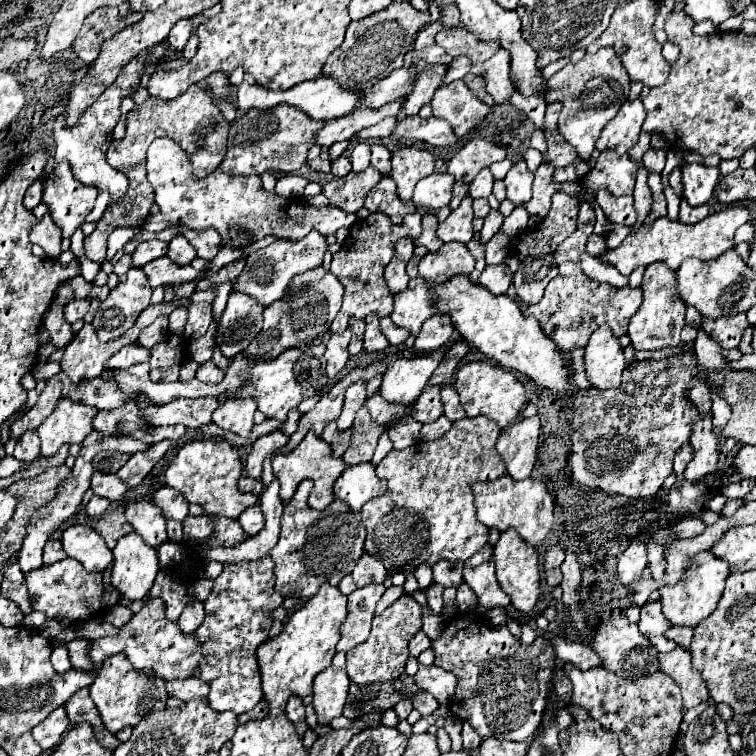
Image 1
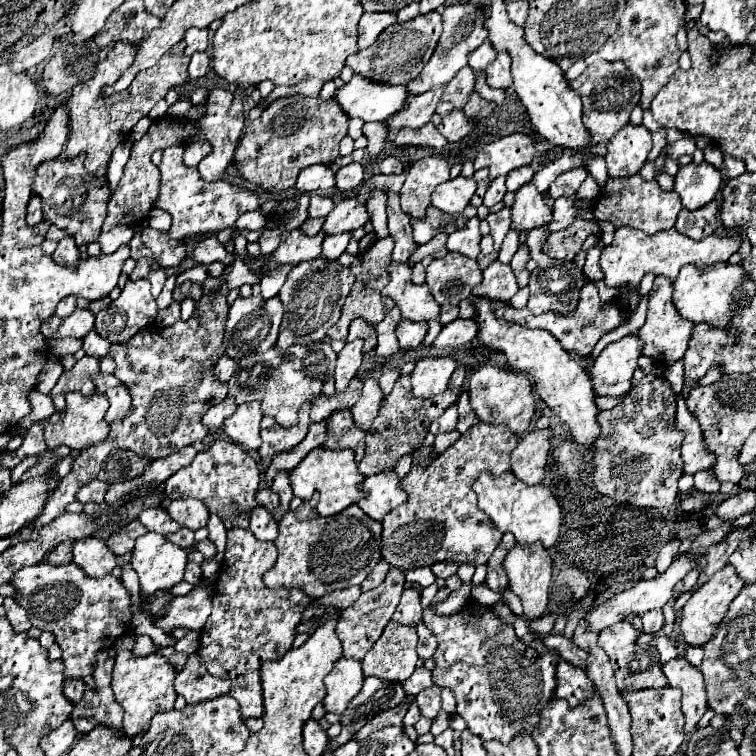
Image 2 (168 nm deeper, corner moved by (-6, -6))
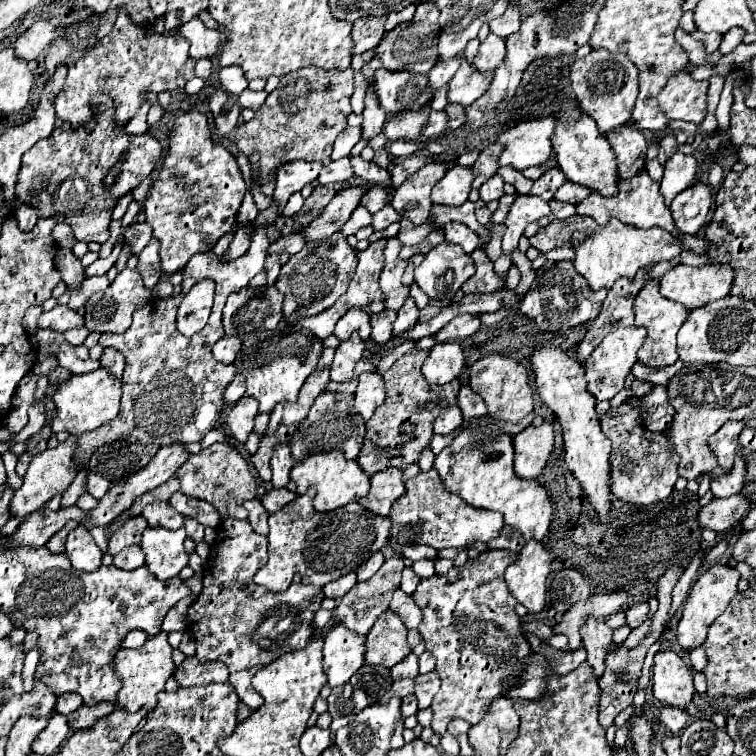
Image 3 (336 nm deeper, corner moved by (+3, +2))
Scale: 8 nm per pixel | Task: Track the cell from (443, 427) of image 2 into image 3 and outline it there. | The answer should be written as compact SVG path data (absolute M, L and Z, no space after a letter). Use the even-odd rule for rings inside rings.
M449 406L435 422L433 422L433 432L435 434L449 434L455 428L459 428L459 424L463 422L461 410L457 406Z

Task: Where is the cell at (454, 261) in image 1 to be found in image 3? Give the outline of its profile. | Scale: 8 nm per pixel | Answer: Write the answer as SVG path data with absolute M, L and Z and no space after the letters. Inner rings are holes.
M457 244L435 246L415 268L417 286L435 300L451 300L461 284L475 274L471 256Z

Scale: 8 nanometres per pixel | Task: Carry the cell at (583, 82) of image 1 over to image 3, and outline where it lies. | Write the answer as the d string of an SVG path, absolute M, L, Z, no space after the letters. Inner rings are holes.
M603 48L591 50L591 54L587 54L585 58L577 60L571 66L569 78L581 110L597 122L601 134L607 134L629 122L639 84L637 84L637 68L625 54L611 54L609 50Z

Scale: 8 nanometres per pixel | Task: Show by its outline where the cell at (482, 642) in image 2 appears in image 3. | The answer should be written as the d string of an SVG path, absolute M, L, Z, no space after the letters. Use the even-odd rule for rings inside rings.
M487 550L481 552L475 560L467 560L465 566L451 568L445 576L435 574L427 580L421 580L417 590L413 592L413 600L423 612L423 620L417 630L421 632L427 650L435 656L435 672L441 678L441 688L431 704L431 728L441 736L447 732L447 724L455 718L467 720L469 724L477 724L477 720L489 712L493 700L507 696L505 688L517 684L525 662L531 656L531 646L525 640L521 632L521 620L515 614L517 600L513 598L503 580L505 568L515 562L515 558L517 554L509 550Z

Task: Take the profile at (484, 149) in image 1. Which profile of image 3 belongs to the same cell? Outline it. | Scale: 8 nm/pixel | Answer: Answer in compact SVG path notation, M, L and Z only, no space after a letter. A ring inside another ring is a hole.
M553 118L519 122L507 128L503 134L497 136L497 142L503 144L499 166L511 166L517 170L541 166L553 152L551 146L553 128L555 128Z

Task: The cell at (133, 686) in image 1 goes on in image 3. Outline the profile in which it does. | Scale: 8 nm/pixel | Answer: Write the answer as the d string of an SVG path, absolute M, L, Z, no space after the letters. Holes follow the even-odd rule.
M159 632L157 636L149 636L149 640L141 648L119 650L113 660L113 670L121 678L121 690L117 694L117 706L129 712L137 712L141 708L153 710L157 704L157 694L163 690L167 678L175 672L175 664L171 660L171 646L167 642L167 632Z

